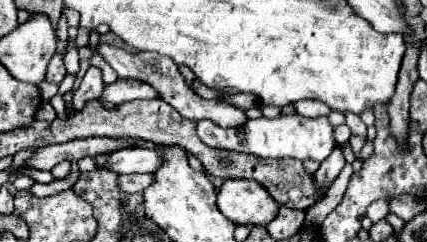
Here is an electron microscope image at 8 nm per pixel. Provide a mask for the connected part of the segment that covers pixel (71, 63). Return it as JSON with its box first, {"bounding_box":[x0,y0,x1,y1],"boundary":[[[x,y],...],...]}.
{"bounding_box":[63,46,79,74],"boundary":[[[71,46],[71,48],[67,50],[63,62],[65,62],[67,72],[73,72],[73,74],[79,72],[79,56],[77,56],[77,48],[75,48],[75,46]]]}

